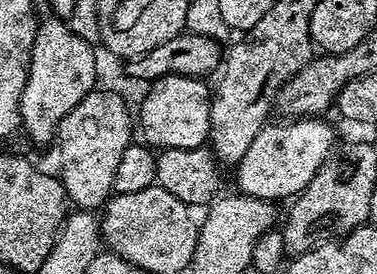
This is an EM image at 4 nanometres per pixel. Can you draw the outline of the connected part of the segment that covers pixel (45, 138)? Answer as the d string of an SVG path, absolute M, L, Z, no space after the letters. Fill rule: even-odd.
M53 16L43 17L38 24L36 40L30 53L30 71L18 101L18 117L21 129L38 146L46 146L55 141L58 125L84 96L96 88L98 62L94 50L63 19Z

